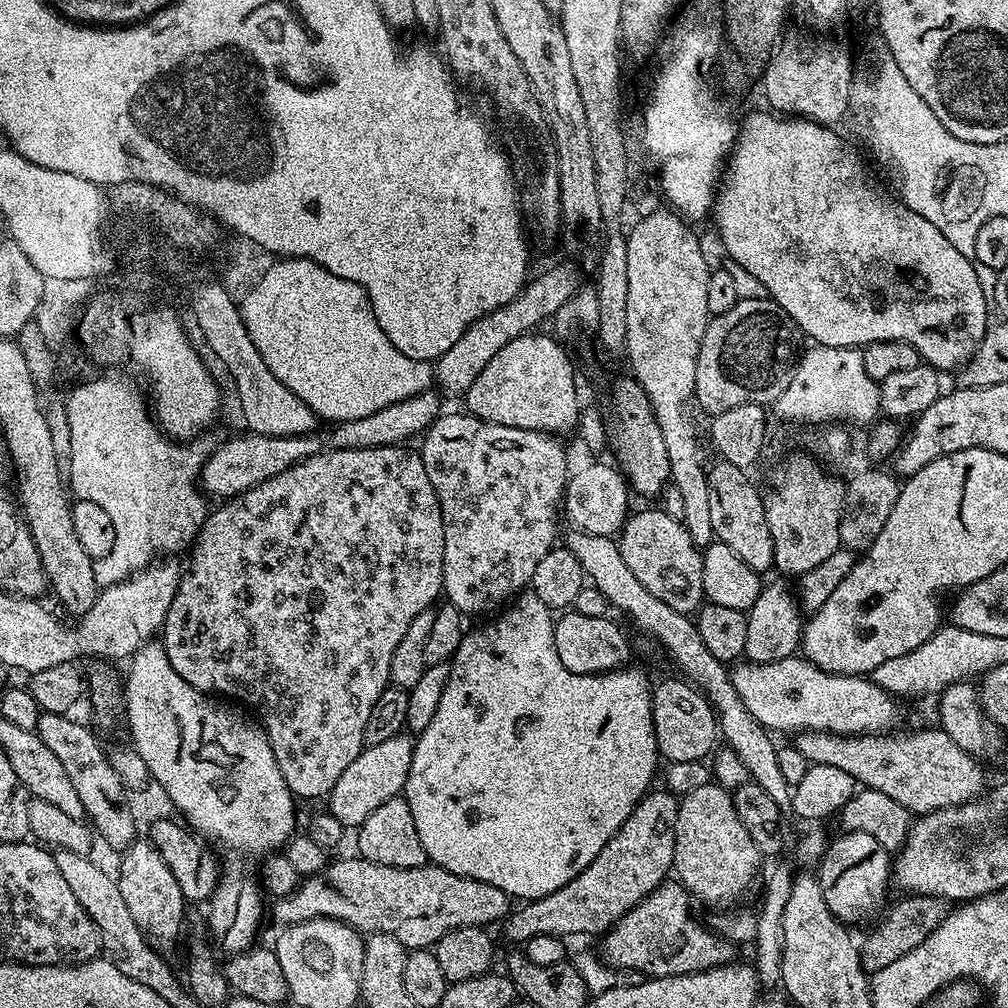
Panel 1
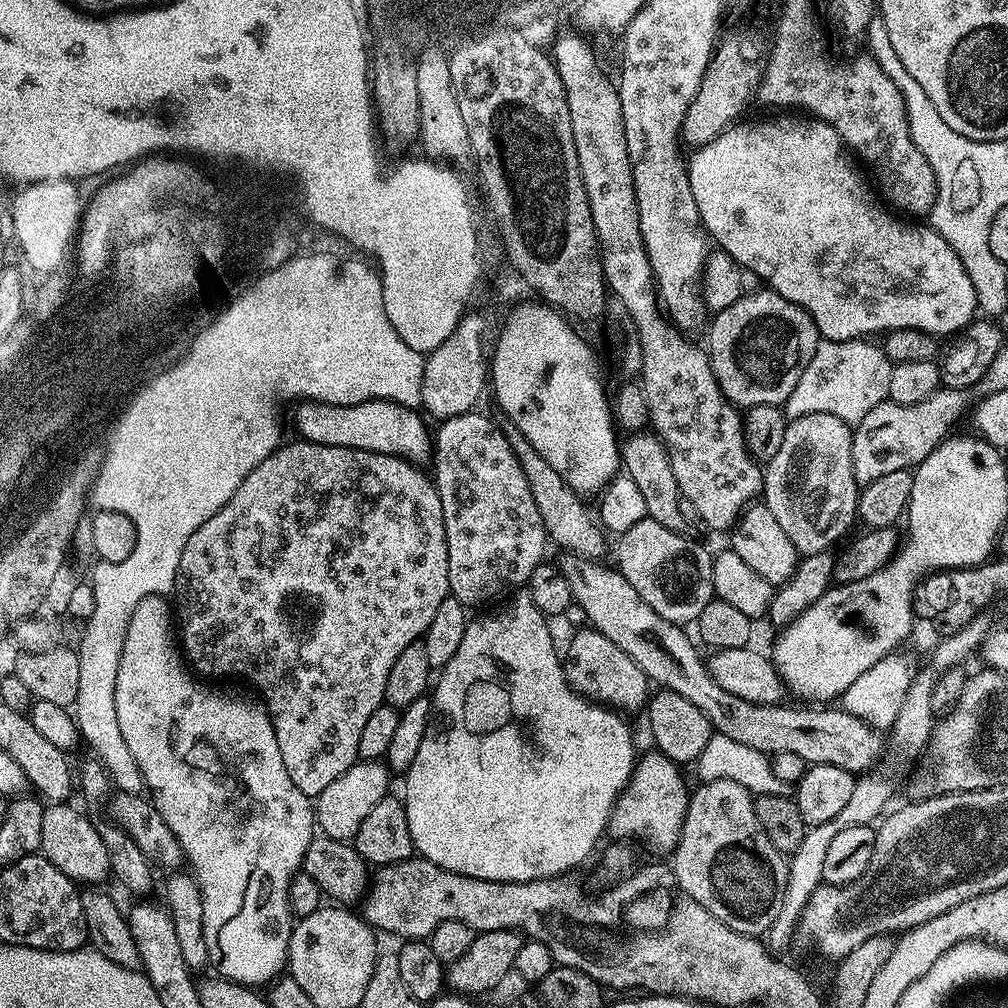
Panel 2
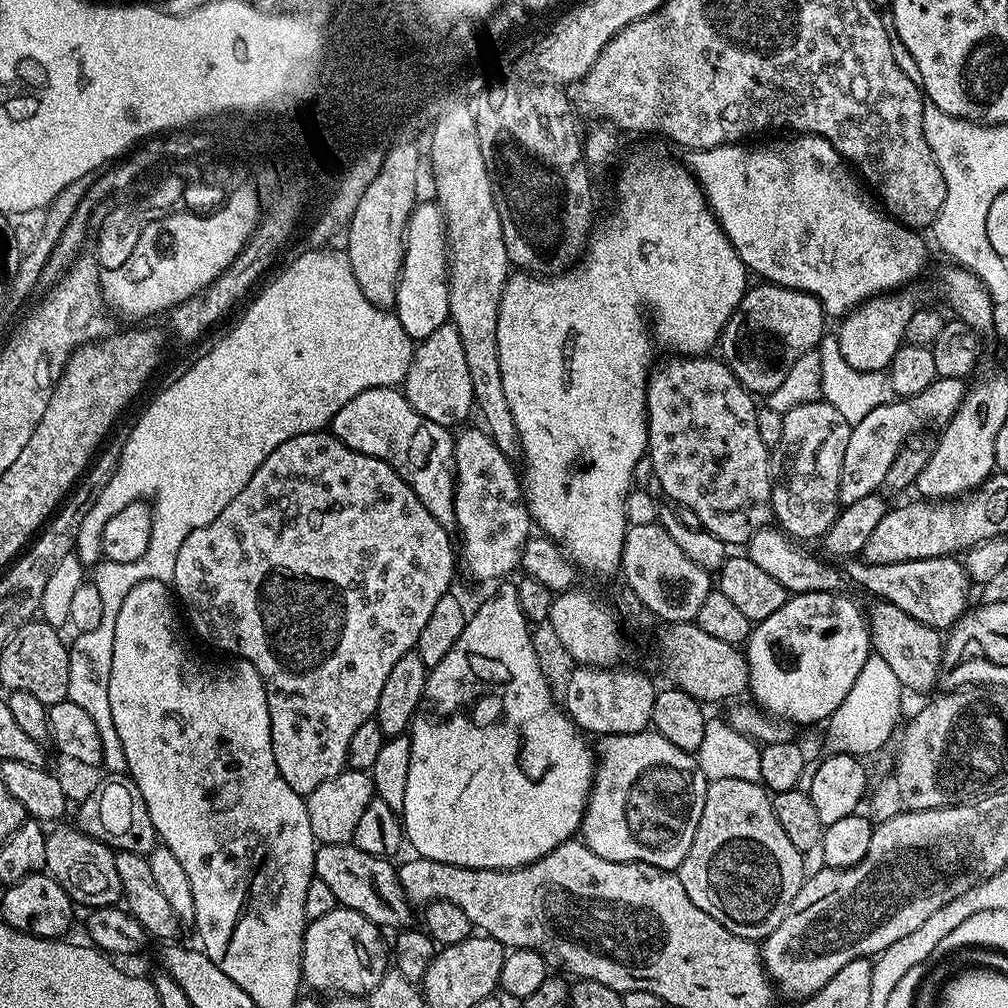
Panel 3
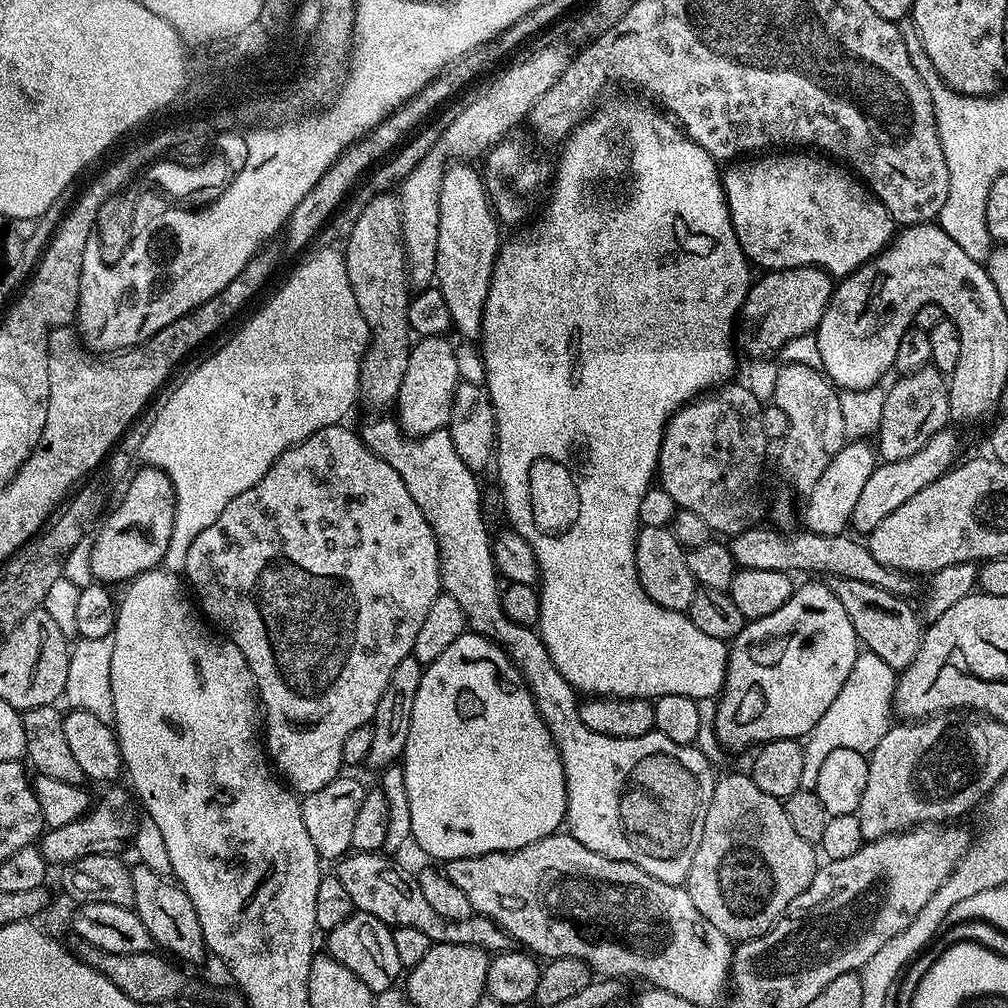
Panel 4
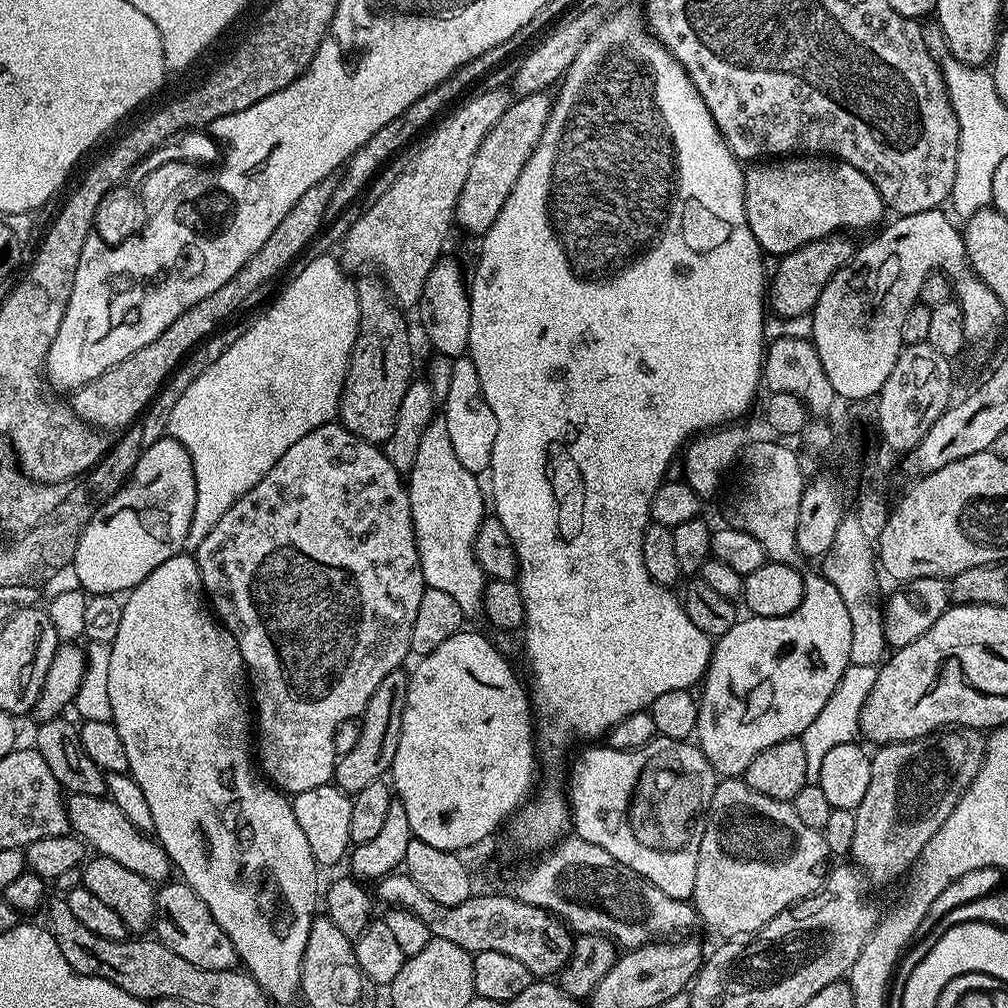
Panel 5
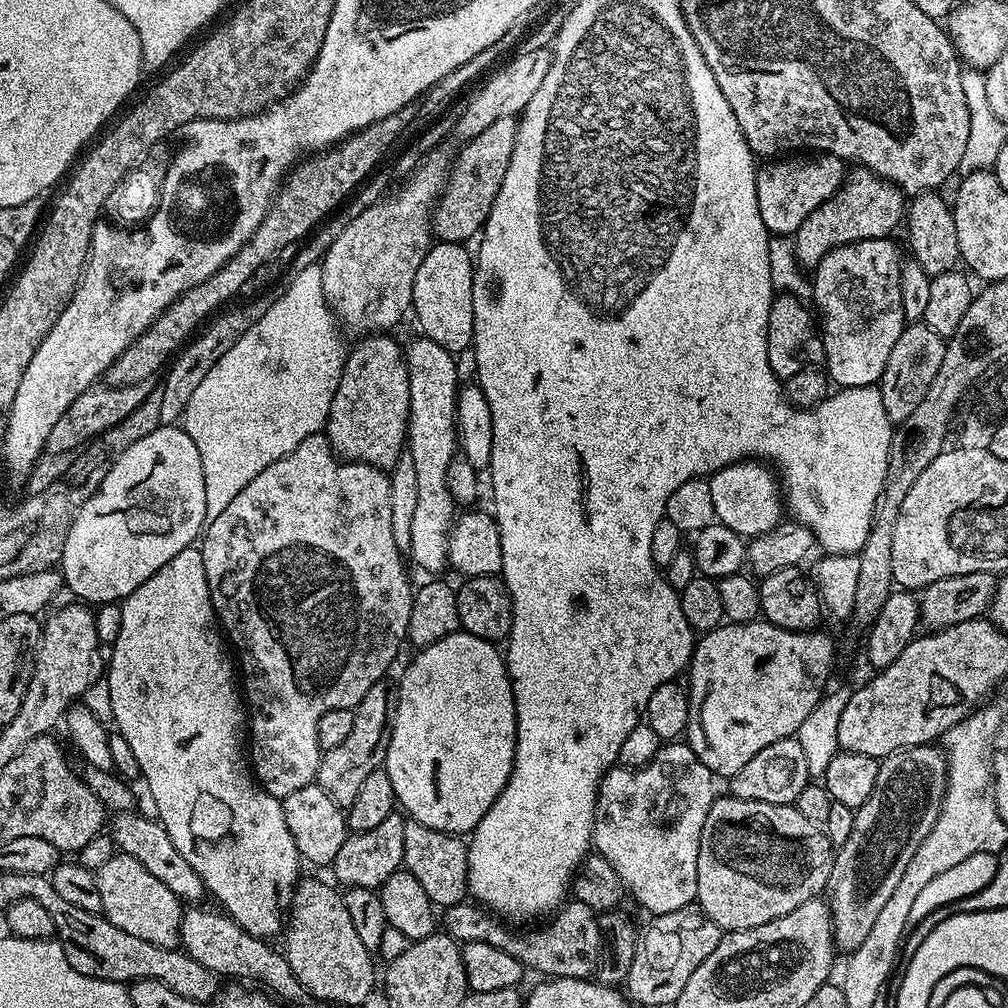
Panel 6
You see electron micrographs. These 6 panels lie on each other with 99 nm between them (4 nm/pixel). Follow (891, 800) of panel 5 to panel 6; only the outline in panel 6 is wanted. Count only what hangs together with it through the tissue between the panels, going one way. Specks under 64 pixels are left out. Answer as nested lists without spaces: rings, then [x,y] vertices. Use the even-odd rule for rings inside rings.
[[[919,744],[913,748],[903,748],[880,760],[878,778],[874,781],[874,790],[870,790],[870,798],[855,809],[854,830],[850,830],[850,838],[835,849],[832,857],[832,869],[826,889],[828,913],[832,916],[832,941],[841,953],[851,954],[866,942],[866,934],[874,930],[874,921],[882,914],[882,906],[890,902],[890,894],[898,882],[902,882],[902,874],[906,874],[906,866],[910,866],[910,858],[922,846],[926,834],[938,822],[940,803],[944,800],[948,785],[948,757],[939,747],[932,744]]]

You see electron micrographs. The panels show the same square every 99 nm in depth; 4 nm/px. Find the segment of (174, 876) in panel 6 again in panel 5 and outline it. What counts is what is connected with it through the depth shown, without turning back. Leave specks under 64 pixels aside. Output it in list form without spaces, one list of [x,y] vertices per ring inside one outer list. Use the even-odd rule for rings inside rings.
[[[69,795],[66,800],[68,809],[68,827],[89,849],[95,850],[106,858],[114,858],[114,862],[122,862],[126,870],[134,870],[134,874],[142,874],[142,878],[153,882],[164,882],[174,872],[174,865],[166,854],[159,840],[151,835],[138,832],[136,827],[118,810],[114,801],[104,796]]]

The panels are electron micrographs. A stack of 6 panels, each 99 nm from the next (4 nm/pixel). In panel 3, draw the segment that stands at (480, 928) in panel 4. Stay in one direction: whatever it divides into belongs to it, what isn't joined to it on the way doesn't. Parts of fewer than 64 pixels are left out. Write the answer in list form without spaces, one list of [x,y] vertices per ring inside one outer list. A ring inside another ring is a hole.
[[[320,844],[315,854],[315,877],[333,891],[337,903],[344,908],[357,910],[377,927],[403,930],[413,925],[413,907],[402,890],[397,867],[383,856],[374,856],[358,850],[353,844]]]

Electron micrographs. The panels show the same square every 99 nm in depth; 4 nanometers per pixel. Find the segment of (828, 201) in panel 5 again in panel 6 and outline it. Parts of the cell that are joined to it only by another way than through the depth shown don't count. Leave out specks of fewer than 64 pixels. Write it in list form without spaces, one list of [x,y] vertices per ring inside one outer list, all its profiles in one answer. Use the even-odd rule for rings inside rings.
[[[828,152],[815,154],[792,154],[787,158],[772,158],[761,163],[756,169],[756,189],[758,190],[758,210],[762,214],[762,222],[772,234],[794,234],[802,222],[822,202],[826,202],[844,184],[846,179],[846,164],[838,156],[832,156]]]

